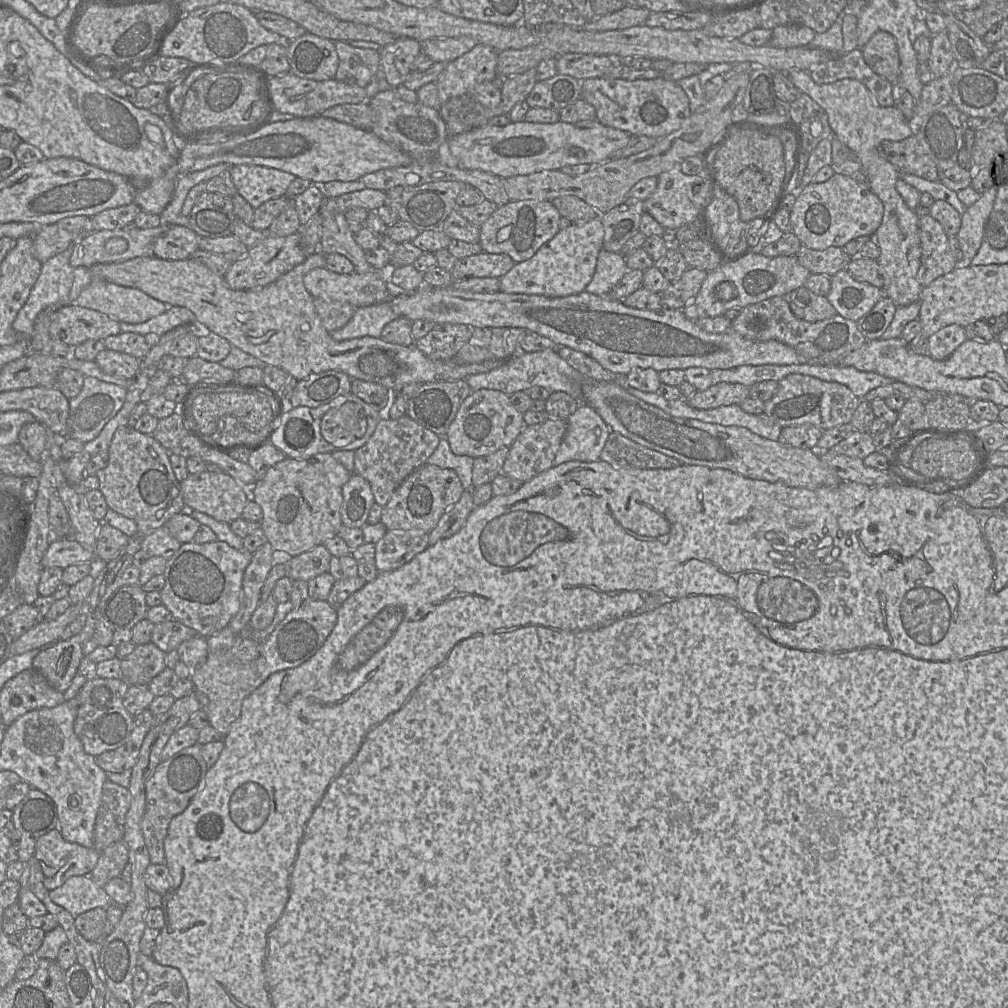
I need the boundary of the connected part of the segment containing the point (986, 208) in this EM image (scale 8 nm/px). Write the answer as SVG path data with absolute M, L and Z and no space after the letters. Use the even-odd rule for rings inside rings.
M997 184L982 193L981 197L961 215L961 227L957 234L962 250L958 266L969 266L985 239L985 226L993 209Z

